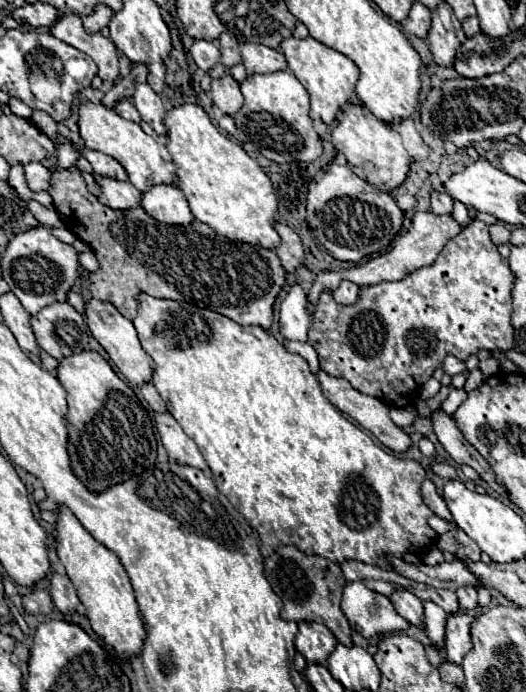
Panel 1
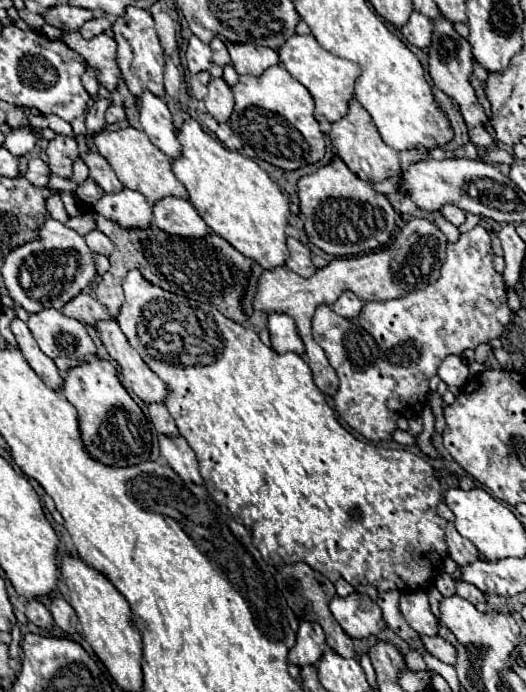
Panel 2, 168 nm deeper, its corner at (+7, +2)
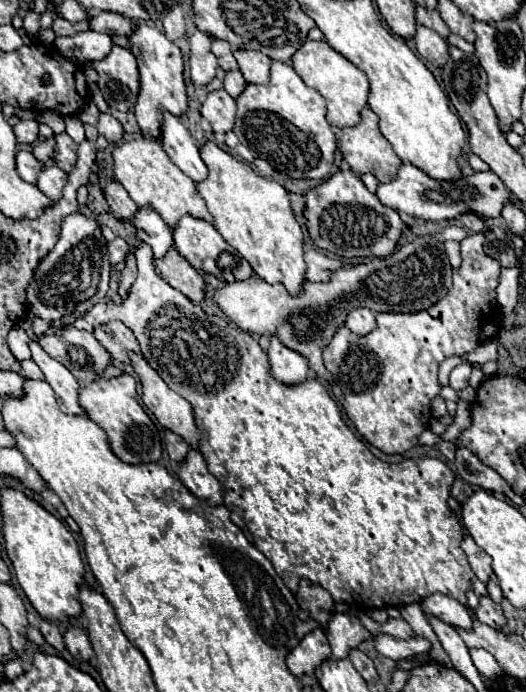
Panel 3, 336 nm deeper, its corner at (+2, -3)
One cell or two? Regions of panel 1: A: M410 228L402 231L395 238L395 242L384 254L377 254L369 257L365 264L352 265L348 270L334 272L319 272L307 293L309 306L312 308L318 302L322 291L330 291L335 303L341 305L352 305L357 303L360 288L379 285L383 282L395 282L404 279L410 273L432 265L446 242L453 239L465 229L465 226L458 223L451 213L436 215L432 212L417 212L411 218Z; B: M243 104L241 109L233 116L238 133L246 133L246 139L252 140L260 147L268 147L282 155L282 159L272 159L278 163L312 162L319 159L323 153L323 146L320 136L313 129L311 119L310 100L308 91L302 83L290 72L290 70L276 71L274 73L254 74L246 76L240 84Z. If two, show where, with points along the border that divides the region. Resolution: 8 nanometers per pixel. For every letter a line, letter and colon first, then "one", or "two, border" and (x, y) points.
A: two, border (361, 287), (355, 282), (344, 278), (331, 292)
B: one

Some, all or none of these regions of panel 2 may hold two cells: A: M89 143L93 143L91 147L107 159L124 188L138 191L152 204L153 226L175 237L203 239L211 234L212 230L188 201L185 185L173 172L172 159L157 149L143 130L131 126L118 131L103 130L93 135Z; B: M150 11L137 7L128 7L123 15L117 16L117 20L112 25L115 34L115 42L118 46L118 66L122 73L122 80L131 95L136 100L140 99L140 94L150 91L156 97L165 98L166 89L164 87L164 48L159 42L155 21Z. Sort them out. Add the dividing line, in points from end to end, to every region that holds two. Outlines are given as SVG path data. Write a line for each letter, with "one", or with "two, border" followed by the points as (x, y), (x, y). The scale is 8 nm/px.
A: two, border (187, 200), (176, 196), (164, 196), (152, 204)
B: one

